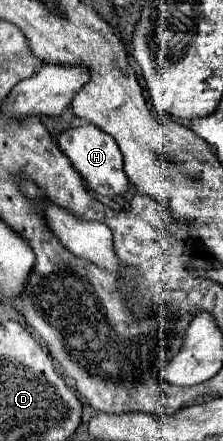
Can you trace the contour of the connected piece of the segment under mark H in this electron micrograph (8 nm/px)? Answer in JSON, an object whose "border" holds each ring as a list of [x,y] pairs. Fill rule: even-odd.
{"border":[[[79,125],[79,127],[69,127],[59,133],[57,137],[59,149],[69,157],[71,165],[81,173],[81,177],[87,181],[87,187],[93,189],[99,195],[121,195],[129,189],[129,179],[123,171],[123,153],[117,145],[117,141],[101,131],[95,125]]]}

